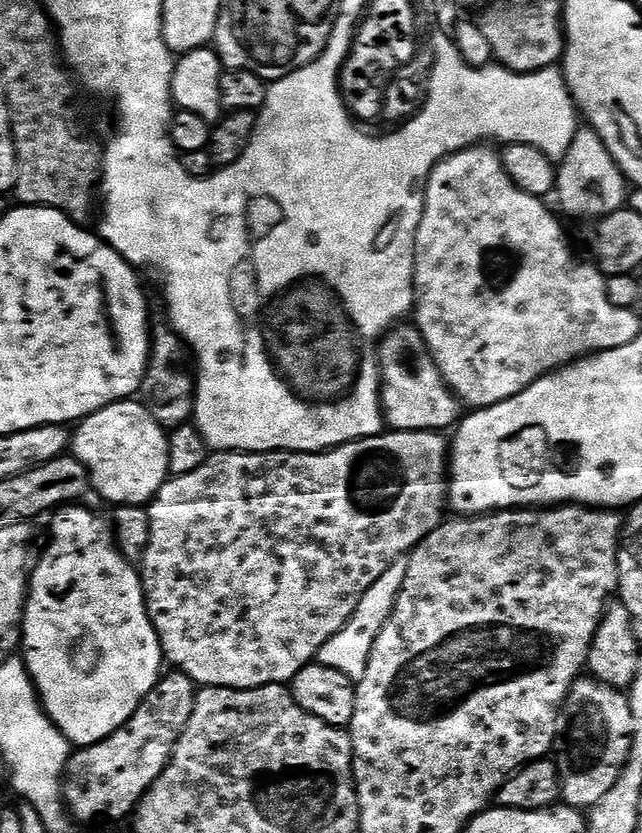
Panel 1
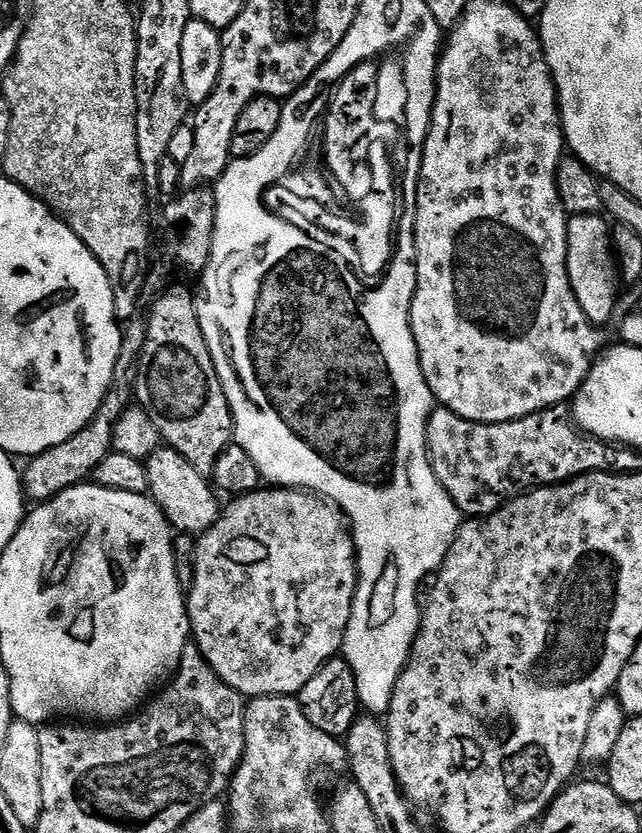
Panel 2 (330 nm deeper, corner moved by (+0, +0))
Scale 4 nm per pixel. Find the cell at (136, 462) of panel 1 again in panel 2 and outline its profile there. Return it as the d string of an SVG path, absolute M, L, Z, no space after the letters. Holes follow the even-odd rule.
M167 446L157 448L146 461L148 469L148 492L173 529L184 534L199 534L207 530L220 515L221 505L216 504L217 493L205 476L198 474L182 454Z

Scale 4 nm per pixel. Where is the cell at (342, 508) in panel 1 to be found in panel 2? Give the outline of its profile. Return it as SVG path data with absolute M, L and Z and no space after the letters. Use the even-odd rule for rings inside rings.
M264 486L254 492L246 492L242 496L238 496L227 501L220 509L220 515L216 517L214 523L207 530L199 533L196 542L196 561L194 562L194 582L192 587L187 589L186 603L188 605L188 621L192 627L190 633L191 639L197 648L200 649L200 655L204 661L208 663L214 670L214 674L218 674L218 678L222 678L222 682L226 682L236 692L245 698L255 698L257 696L296 696L302 690L302 686L306 686L306 682L310 682L310 678L314 678L314 674L318 674L318 670L327 660L333 659L344 647L344 635L348 629L350 622L350 614L354 606L354 598L356 597L356 582L358 579L358 569L356 566L356 541L352 539L352 530L345 517L344 511L338 505L330 500L325 500L323 496L317 496L314 492L306 492L298 488L282 488L279 486Z

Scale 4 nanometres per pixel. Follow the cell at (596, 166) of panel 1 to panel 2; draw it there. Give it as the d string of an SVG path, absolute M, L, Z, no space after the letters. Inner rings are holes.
M578 214L569 219L568 273L574 298L578 306L582 306L582 314L586 314L589 322L604 326L612 315L617 315L618 301L622 295L622 277L616 254L612 251L612 228L603 215Z

